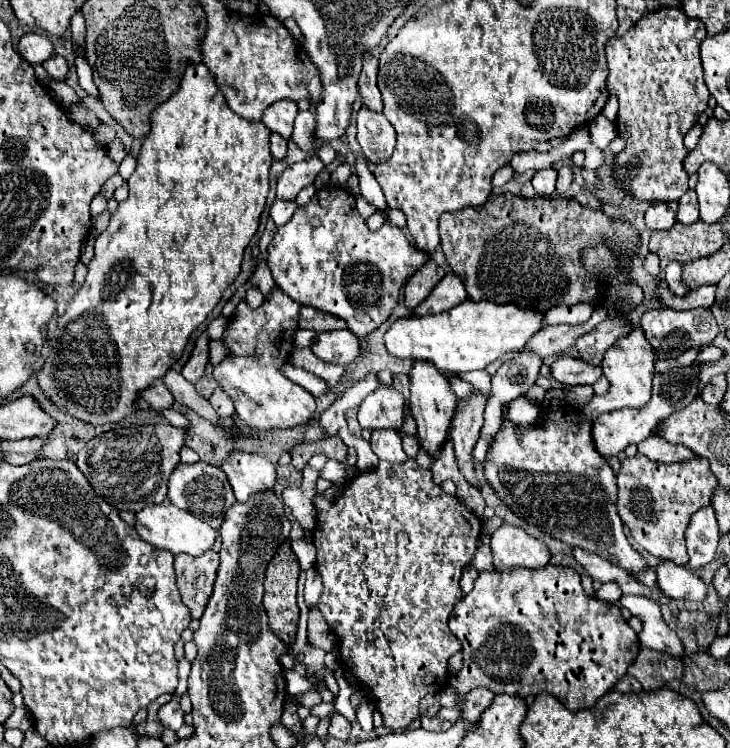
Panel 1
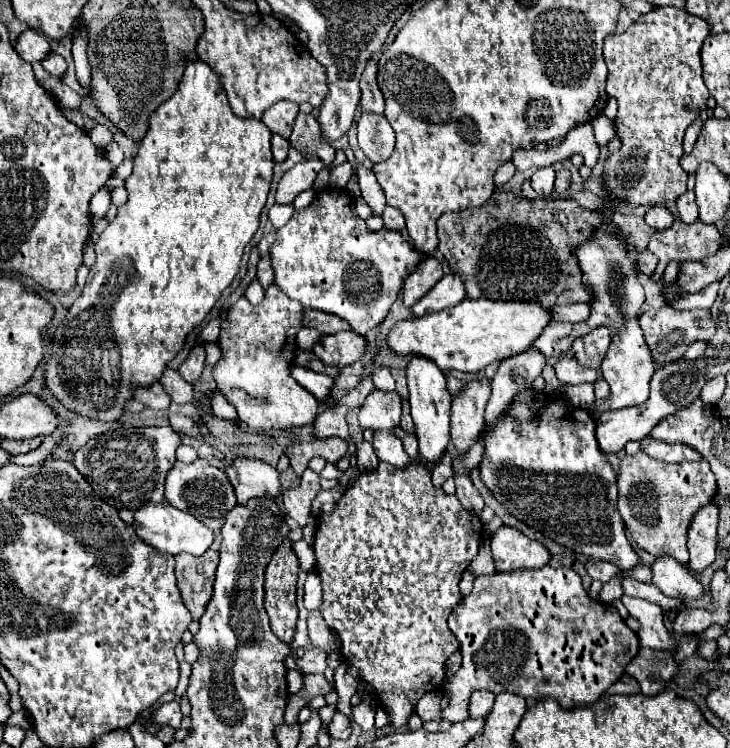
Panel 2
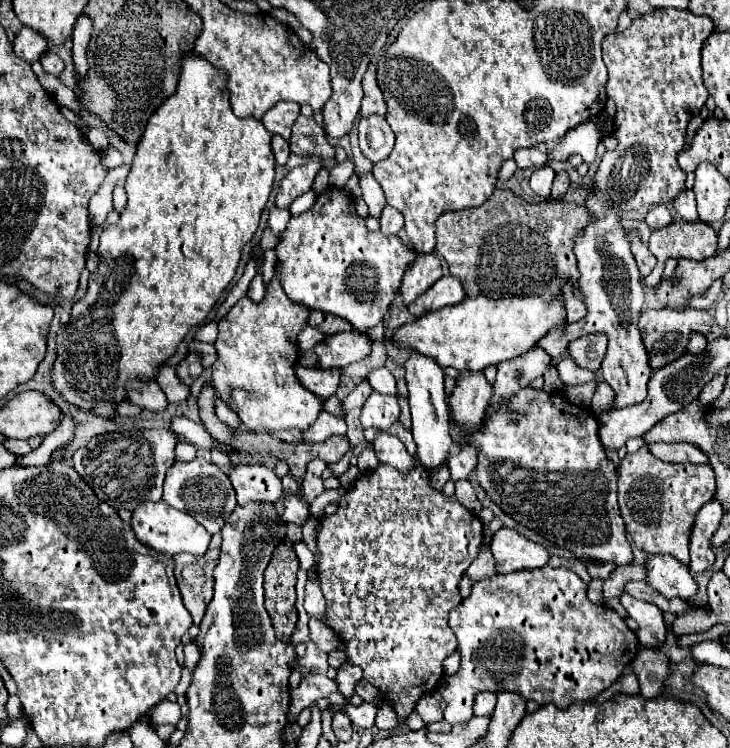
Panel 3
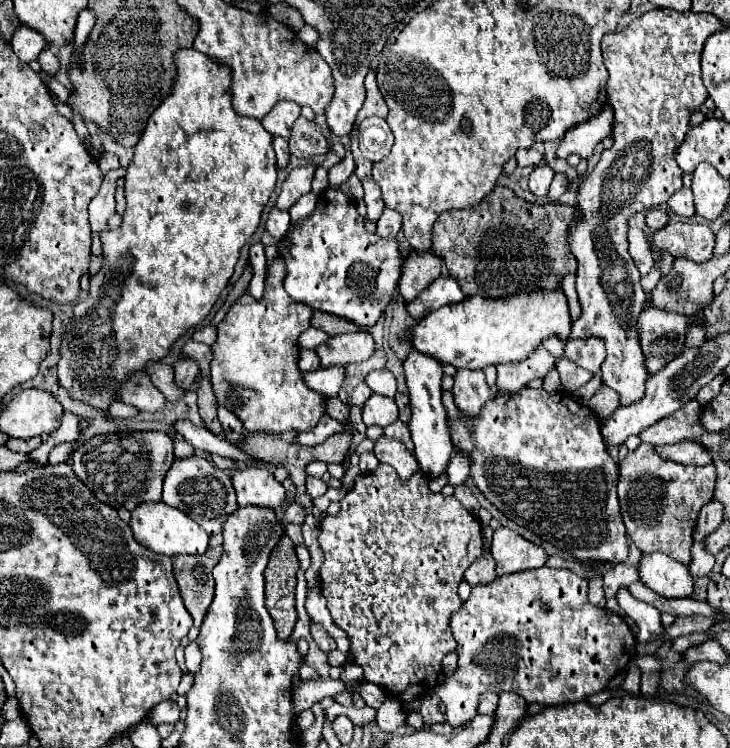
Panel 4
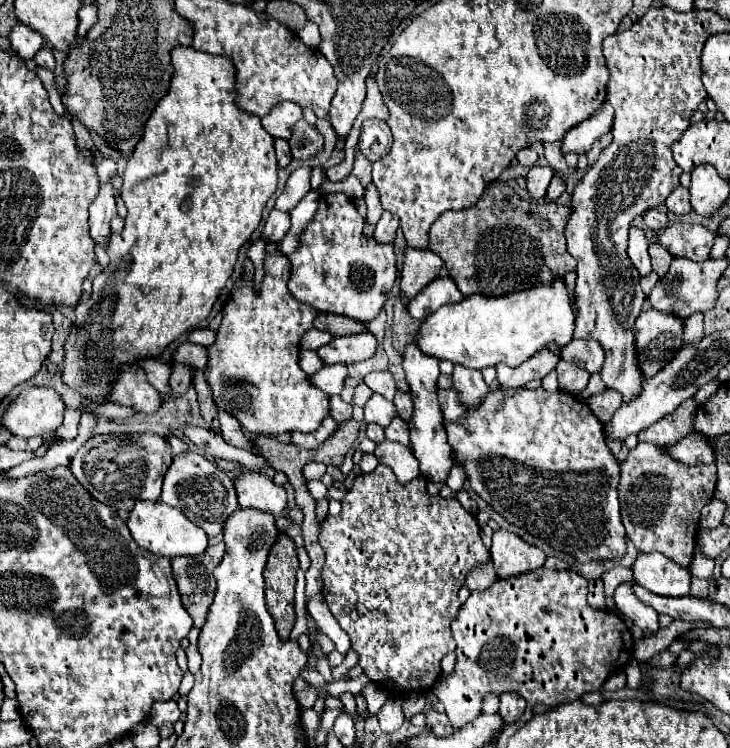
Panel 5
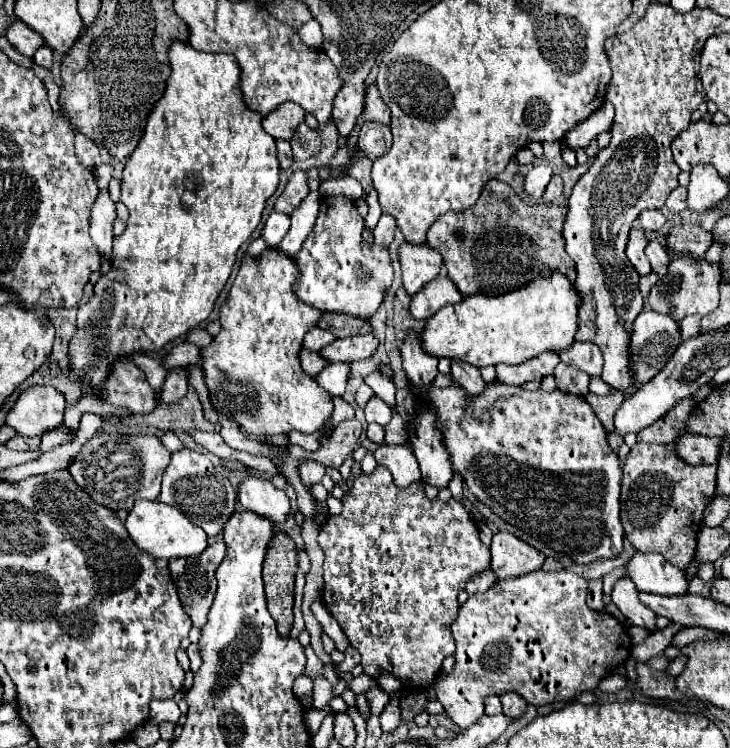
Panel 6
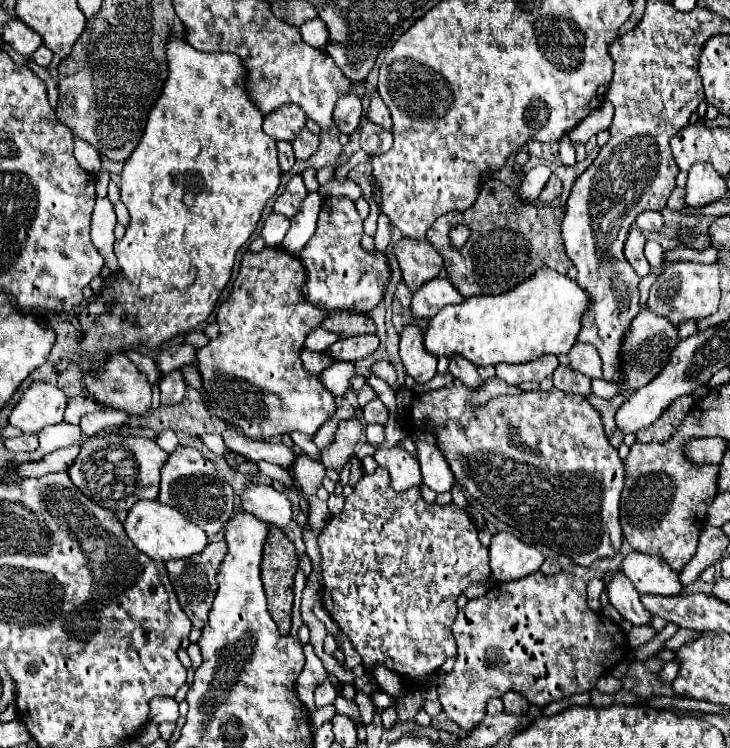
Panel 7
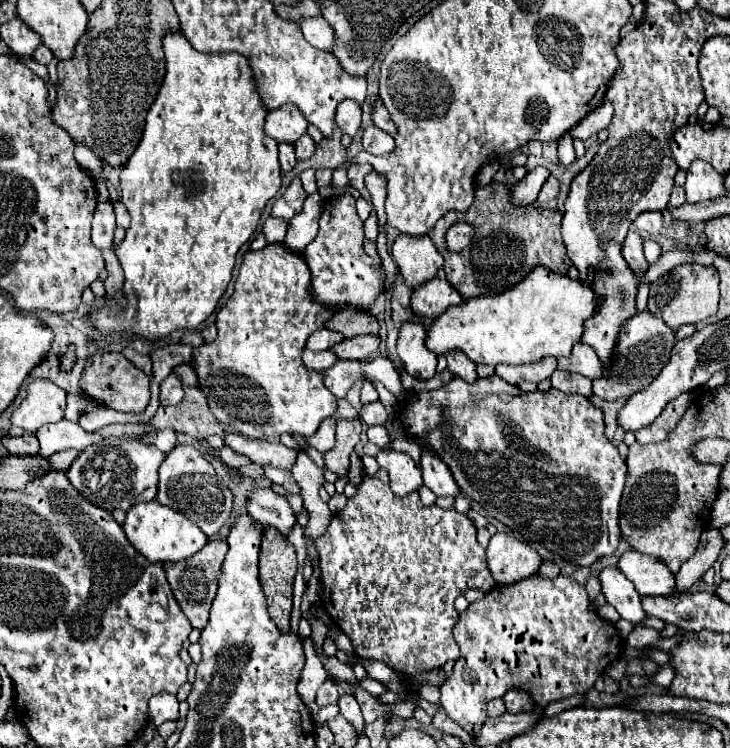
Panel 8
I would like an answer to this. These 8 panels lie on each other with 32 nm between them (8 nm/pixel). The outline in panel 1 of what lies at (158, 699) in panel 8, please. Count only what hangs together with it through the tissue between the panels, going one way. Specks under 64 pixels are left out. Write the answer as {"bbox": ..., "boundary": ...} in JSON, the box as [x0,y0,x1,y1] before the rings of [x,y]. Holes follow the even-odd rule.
{"bbox":[158,700,184,730],"boundary":[[[170,700],[166,702],[164,706],[160,706],[158,710],[158,720],[166,726],[166,728],[172,728],[172,730],[178,730],[182,724],[184,724],[184,712],[180,708],[180,704],[176,700]]]}

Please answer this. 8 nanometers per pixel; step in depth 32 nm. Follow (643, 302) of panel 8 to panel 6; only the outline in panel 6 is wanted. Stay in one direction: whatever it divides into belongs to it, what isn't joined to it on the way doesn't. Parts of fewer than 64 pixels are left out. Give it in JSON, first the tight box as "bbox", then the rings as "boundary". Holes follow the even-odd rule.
{"bbox":[638,272,659,298],"boundary":[[[651,272],[650,274],[640,278],[638,286],[642,295],[644,295],[644,298],[648,297],[651,288],[656,284],[658,279],[659,277],[655,272]]]}

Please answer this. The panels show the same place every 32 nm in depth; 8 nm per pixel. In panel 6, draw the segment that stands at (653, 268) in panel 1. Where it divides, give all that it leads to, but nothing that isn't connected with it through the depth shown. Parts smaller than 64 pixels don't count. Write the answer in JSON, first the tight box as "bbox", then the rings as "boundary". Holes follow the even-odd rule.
{"bbox":[626,228,652,276],"boundary":[[[632,228],[632,230],[630,230],[630,240],[628,240],[626,254],[628,254],[628,258],[630,258],[632,266],[640,272],[640,276],[646,276],[646,274],[650,274],[650,272],[652,272],[650,262],[648,262],[646,254],[644,254],[646,244],[648,244],[648,240],[646,240],[644,232],[642,232],[640,228]]]}

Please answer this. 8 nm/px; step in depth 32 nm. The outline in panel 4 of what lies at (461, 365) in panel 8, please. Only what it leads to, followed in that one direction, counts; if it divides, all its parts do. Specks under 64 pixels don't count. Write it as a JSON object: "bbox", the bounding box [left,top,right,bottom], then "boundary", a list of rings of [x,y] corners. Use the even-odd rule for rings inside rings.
{"bbox":[454,370,492,418],"boundary":[[[458,370],[454,376],[454,404],[458,408],[460,418],[478,418],[484,404],[492,398],[490,386],[484,380],[484,372],[480,370]]]}

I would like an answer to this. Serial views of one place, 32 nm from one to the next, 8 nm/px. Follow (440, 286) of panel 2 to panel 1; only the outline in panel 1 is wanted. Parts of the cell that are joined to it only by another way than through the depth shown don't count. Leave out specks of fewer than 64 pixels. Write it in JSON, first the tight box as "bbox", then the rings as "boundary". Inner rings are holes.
{"bbox":[414,272,466,316],"boundary":[[[448,272],[430,292],[430,296],[414,310],[414,314],[420,314],[420,316],[438,314],[460,304],[464,298],[466,298],[466,290],[462,280],[454,272]]]}

